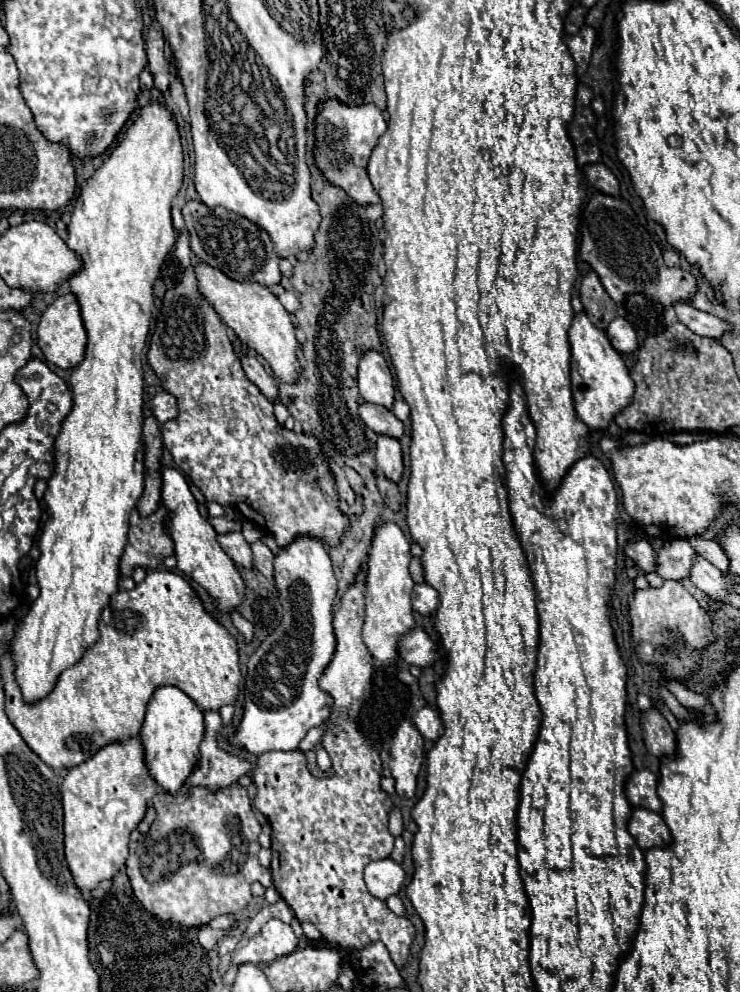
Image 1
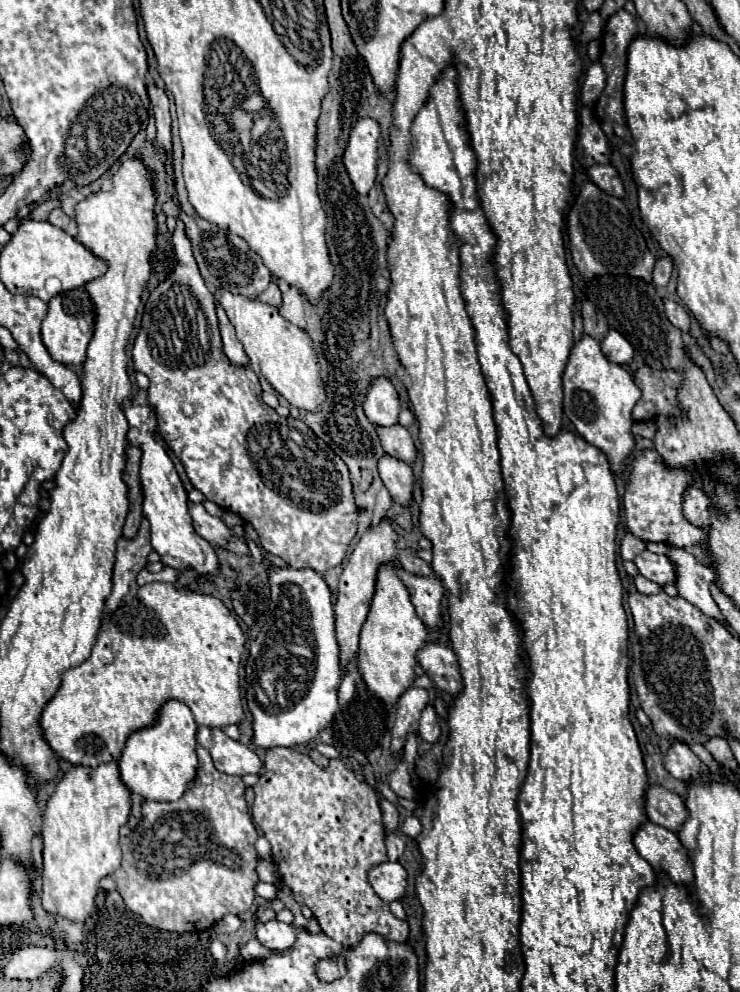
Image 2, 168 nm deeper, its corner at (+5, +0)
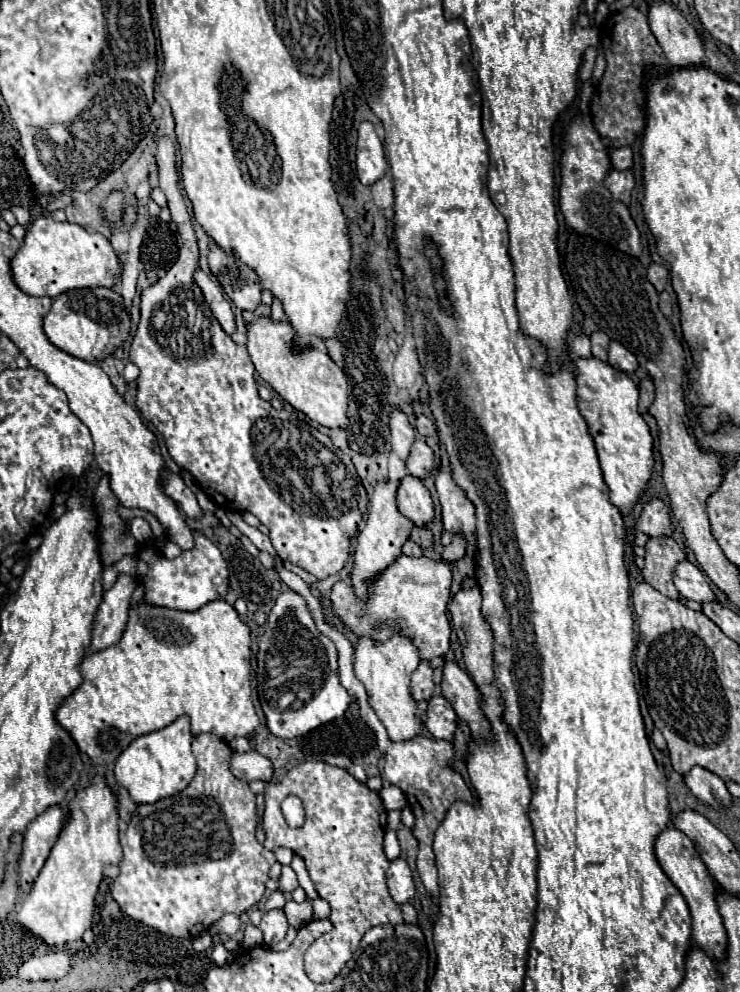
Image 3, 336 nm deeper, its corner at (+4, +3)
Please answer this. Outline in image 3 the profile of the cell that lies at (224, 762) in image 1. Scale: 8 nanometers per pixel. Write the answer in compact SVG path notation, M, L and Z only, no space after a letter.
M233 750L229 758L229 768L231 768L231 774L243 782L273 778L271 762L265 756L261 756L257 750L247 750L247 752Z

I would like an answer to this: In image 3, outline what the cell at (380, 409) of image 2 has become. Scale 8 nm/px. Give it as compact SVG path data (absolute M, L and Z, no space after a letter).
M395 406L389 414L389 430L391 430L393 450L399 454L401 460L405 460L409 454L409 448L415 440L415 428L411 426L411 422L407 420L405 412L399 406Z

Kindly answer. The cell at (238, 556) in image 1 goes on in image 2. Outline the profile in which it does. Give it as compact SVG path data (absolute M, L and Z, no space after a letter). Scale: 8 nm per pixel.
M188 501L188 511L194 519L194 529L200 537L204 537L208 543L212 545L224 545L228 541L228 537L232 537L234 533L222 523L222 519L212 517L202 503L192 503Z

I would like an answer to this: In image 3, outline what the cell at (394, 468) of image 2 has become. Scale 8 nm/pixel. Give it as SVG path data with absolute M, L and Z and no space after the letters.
M411 474L403 476L399 482L397 508L417 526L427 526L427 522L433 518L431 494L425 488L425 484Z

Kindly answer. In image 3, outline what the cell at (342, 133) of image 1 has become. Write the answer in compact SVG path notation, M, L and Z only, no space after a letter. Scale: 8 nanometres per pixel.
M363 122L359 126L359 140L357 140L357 176L361 184L371 186L387 172L387 158L383 144L373 128L371 122Z

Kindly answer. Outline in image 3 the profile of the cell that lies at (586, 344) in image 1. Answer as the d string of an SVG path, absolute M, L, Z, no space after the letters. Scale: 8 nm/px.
M595 356L575 358L573 372L577 384L577 408L585 418L589 434L595 442L603 480L611 490L611 502L623 514L627 514L645 488L653 464L653 438L649 434L647 422L637 412L637 386L629 374L609 366L605 360Z

